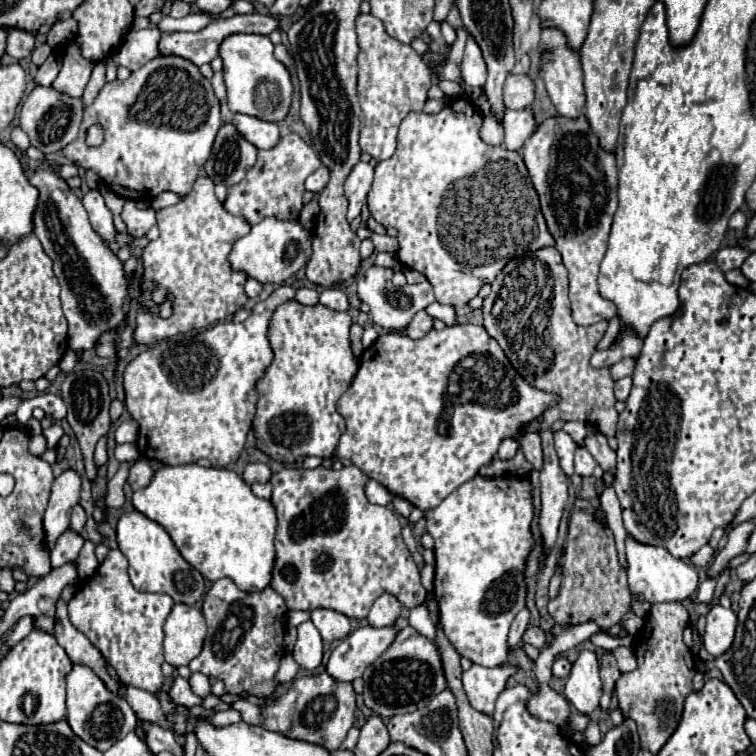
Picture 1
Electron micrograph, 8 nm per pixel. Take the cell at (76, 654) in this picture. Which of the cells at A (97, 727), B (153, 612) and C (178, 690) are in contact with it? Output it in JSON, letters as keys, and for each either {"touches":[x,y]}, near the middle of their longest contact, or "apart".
{"A":{"touches":[96,674]},"B":{"touches":[84,634]},"C":"apart"}

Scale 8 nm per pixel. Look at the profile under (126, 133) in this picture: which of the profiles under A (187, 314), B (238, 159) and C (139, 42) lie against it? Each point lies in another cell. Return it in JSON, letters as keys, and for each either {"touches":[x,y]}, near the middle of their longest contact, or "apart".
{"A":{"touches":[193,184]},"B":{"touches":[211,147]},"C":{"touches":[146,62]}}

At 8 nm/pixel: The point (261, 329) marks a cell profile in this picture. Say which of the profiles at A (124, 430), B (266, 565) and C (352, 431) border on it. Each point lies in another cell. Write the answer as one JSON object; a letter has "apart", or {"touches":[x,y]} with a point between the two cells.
{"A":{"touches":[137,428]},"B":{"touches":[179,464]},"C":"apart"}

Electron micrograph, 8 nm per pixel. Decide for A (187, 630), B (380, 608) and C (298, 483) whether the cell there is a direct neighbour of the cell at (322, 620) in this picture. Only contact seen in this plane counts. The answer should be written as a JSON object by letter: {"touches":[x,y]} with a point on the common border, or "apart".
{"A":"apart","B":"apart","C":{"touches":[334,610]}}

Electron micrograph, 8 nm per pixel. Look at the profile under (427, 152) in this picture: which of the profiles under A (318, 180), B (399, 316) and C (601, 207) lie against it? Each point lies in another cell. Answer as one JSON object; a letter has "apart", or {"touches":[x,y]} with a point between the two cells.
{"A":"apart","B":{"touches":[432,288]},"C":{"touches":[541,209]}}

